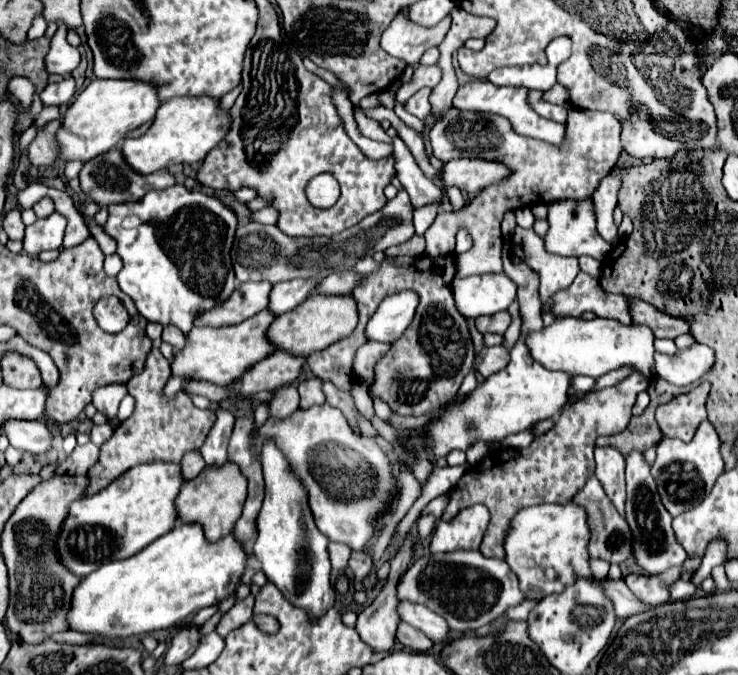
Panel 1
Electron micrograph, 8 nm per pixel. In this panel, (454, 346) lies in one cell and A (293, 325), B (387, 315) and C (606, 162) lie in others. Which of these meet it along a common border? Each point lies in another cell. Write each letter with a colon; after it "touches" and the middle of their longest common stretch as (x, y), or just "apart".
A: touches (355, 301)
B: touches (414, 311)
C: touches (444, 255)

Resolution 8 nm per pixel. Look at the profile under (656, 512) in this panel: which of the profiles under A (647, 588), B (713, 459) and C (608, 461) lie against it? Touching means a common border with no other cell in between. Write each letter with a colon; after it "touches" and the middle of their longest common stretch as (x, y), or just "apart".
A: touches (656, 574)
B: touches (659, 494)
C: touches (624, 474)

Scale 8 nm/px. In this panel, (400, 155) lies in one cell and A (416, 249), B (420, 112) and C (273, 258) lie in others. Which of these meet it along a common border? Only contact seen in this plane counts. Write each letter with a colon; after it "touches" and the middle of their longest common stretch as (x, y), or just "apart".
A: apart
B: apart
C: touches (409, 198)

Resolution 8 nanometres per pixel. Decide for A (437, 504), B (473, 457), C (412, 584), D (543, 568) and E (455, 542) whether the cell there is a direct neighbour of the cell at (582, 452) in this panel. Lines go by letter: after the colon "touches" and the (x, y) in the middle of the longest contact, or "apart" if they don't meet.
A: touches (446, 505)
B: touches (481, 458)
C: touches (490, 557)
D: touches (519, 512)
E: touches (467, 508)

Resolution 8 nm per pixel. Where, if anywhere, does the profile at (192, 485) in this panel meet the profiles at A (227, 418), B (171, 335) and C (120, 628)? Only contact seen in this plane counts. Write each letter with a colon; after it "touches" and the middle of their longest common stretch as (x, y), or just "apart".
A: touches (217, 464)
B: apart
C: touches (204, 531)

